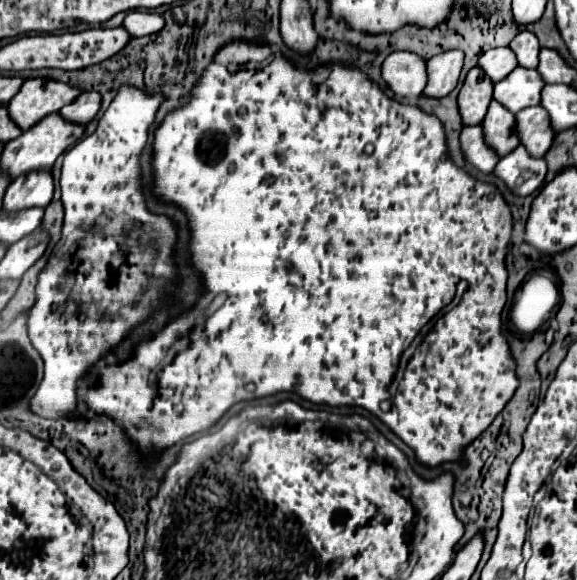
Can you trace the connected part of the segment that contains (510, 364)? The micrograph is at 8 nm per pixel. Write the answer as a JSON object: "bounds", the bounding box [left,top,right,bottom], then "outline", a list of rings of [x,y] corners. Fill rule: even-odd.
{"bounds":[83,42,519,468],"outline":[[[229,42],[229,46],[225,46],[225,50],[217,54],[217,58],[213,58],[209,70],[201,74],[201,82],[193,86],[191,102],[185,102],[185,106],[171,110],[165,116],[165,120],[157,126],[153,140],[151,168],[153,168],[153,186],[151,186],[153,196],[181,208],[187,218],[189,236],[191,236],[189,264],[199,274],[203,284],[203,294],[199,302],[209,304],[221,292],[227,294],[227,300],[211,316],[201,316],[201,310],[179,314],[153,338],[139,342],[129,360],[121,364],[107,364],[99,372],[95,384],[83,396],[85,406],[91,412],[95,412],[97,416],[111,418],[113,422],[119,422],[125,428],[129,440],[137,446],[137,450],[141,450],[143,456],[167,450],[173,444],[197,432],[209,430],[223,418],[223,414],[231,406],[253,398],[247,386],[257,386],[259,398],[273,396],[279,392],[297,392],[301,398],[313,404],[365,408],[373,416],[377,416],[383,424],[387,424],[389,430],[395,436],[399,436],[409,448],[413,448],[419,464],[435,468],[445,462],[459,462],[463,458],[465,448],[491,426],[491,422],[505,408],[509,398],[513,398],[519,386],[515,374],[517,366],[511,356],[509,342],[501,334],[501,310],[507,302],[505,290],[508,273],[505,268],[505,254],[513,230],[511,208],[503,200],[503,194],[493,184],[475,180],[465,170],[455,166],[455,162],[449,158],[443,122],[435,114],[427,114],[417,106],[405,106],[391,100],[379,88],[379,84],[373,82],[367,74],[363,74],[357,66],[345,66],[343,62],[321,66],[321,82],[319,82],[317,72],[297,68],[291,60],[287,60],[267,44]],[[319,102],[327,106],[325,114],[319,112]],[[239,108],[247,108],[247,118],[239,118]],[[231,128],[237,128],[235,136],[231,136]],[[365,142],[371,142],[364,149],[366,154],[371,154],[375,146],[375,152],[371,156],[363,154]],[[459,280],[466,280],[468,283],[461,304],[453,308],[449,314],[445,314],[445,318],[441,318],[433,326],[433,330],[425,336],[423,344],[417,348],[415,356],[405,368],[399,390],[391,396],[389,388],[395,378],[403,350],[409,346],[409,342],[415,340],[417,332],[429,320],[433,320],[443,306],[447,306],[453,300]],[[385,400],[391,400],[391,410],[387,414],[381,410],[381,402]]]}

